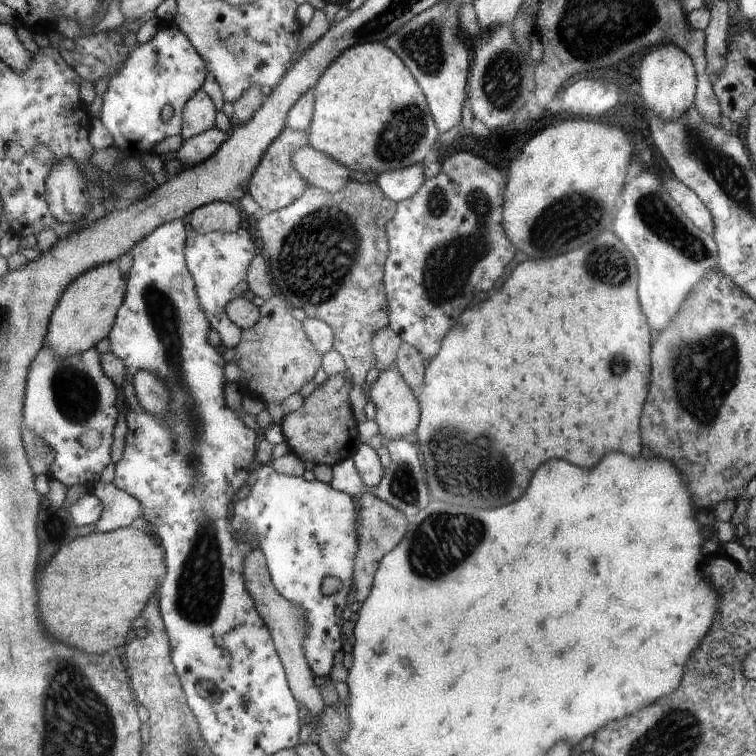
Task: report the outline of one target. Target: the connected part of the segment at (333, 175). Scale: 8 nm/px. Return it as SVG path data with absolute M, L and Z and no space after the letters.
M311 144L301 147L294 154L293 162L309 184L332 193L343 192L351 181L351 169L347 165Z

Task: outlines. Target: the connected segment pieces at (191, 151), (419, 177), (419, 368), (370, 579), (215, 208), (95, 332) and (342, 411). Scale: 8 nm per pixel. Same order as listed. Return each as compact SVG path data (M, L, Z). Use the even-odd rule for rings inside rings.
M213 127L204 133L183 141L177 158L186 165L200 165L217 154L220 146L229 139L230 132L222 132L219 128Z
M416 164L412 167L381 173L375 182L391 200L400 203L415 196L425 181L425 166Z
M404 342L401 345L396 365L418 398L422 393L423 386L425 386L428 363L412 344Z
M366 493L359 500L360 520L358 522L358 536L360 537L360 547L356 556L356 565L354 570L354 590L352 599L364 602L371 594L376 572L379 570L381 561L403 542L408 532L410 519L408 516L392 504L381 500L375 495Z
M228 202L211 203L191 213L193 230L206 235L215 231L237 232L241 228L241 212L238 205Z
M117 261L103 263L85 271L75 279L60 298L52 314L46 344L63 358L78 355L110 338L120 308L126 299L128 280L119 270Z
M345 374L331 375L303 399L300 408L286 414L280 424L282 434L290 451L303 462L334 467L341 461L351 459L356 452L356 446L364 441L351 408L351 390L353 384L350 378L345 378Z

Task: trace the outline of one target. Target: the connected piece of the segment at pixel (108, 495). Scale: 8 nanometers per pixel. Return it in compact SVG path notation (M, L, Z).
M100 480L86 487L105 505L102 519L95 524L95 531L108 533L141 522L144 514L142 504L129 492L118 489L113 482L105 483Z

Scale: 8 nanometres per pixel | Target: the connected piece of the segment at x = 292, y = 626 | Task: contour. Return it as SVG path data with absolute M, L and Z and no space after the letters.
M259 546L249 553L245 559L244 568L245 584L248 585L248 591L252 593L253 600L256 601L257 610L264 617L272 633L277 652L280 653L285 670L288 676L288 683L293 696L299 702L301 709L307 713L303 718L303 725L308 725L311 729L311 736L315 730L319 730L317 720L325 714L326 704L324 694L320 686L315 684L315 674L309 666L306 657L304 642L310 629L310 620L308 619L308 610L299 603L285 598L273 584L270 577L270 570L267 564L266 556Z

